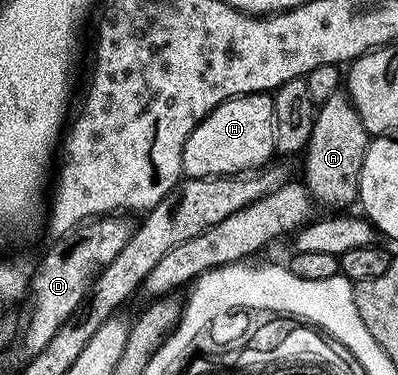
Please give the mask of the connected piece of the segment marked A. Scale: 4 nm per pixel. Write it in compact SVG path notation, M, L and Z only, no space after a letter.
M340 90L334 92L325 102L318 105L313 122L311 137L305 149L303 160L302 183L306 184L307 190L311 195L312 201L316 205L324 204L327 210L347 210L352 203L353 205L359 199L359 183L361 182L361 166L365 162L365 150L369 143L369 134L353 106L350 96L346 91Z

